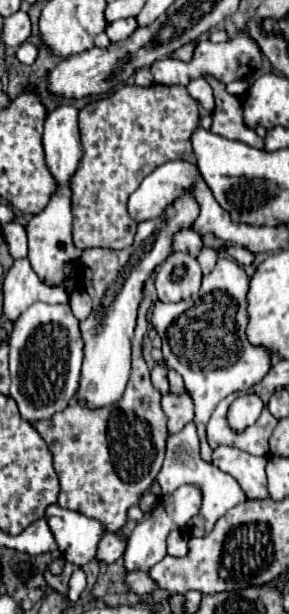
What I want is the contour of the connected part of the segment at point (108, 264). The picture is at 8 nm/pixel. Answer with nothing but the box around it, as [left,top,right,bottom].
[77,190,199,408]

